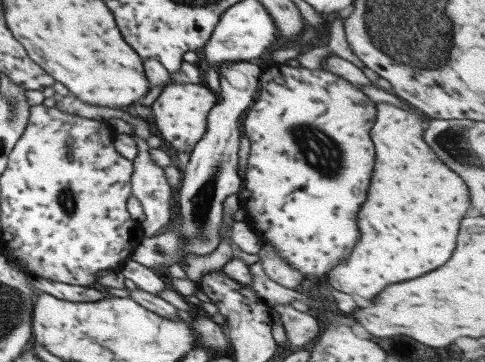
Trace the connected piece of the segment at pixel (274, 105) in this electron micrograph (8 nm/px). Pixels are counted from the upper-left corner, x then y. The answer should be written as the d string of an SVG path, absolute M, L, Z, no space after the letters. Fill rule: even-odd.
M287 64L271 65L269 69L261 71L258 77L258 93L255 95L254 102L246 111L242 129L243 134L249 141L249 151L247 155L247 164L245 164L244 179L241 180L241 186L237 191L240 207L246 211L246 221L250 223L251 229L260 237L261 243L271 244L277 251L277 255L293 269L306 275L318 275L325 277L326 273L333 269L341 259L345 259L353 247L353 243L359 237L357 225L355 225L355 213L359 205L365 201L365 191L369 185L371 177L371 167L373 167L373 143L369 141L369 129L373 125L375 117L375 103L369 101L361 91L357 91L353 85L343 81L341 77L335 77L331 73L319 71L319 69L293 69L287 67Z

